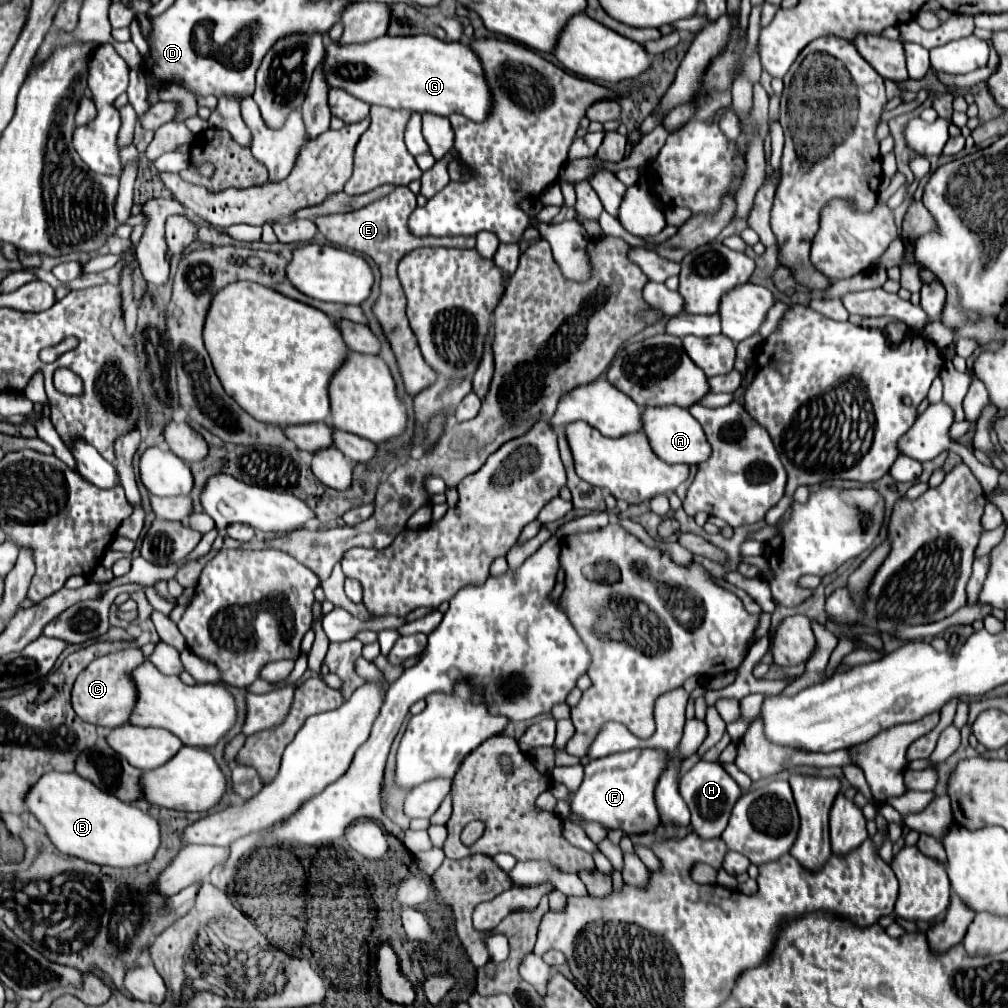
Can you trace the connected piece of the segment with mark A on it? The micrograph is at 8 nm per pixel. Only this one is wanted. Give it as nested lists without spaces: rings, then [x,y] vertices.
[[[678,406],[664,408],[644,408],[644,434],[650,438],[656,456],[670,464],[700,464],[710,458],[712,446],[708,446],[702,426],[692,418],[692,414]]]

